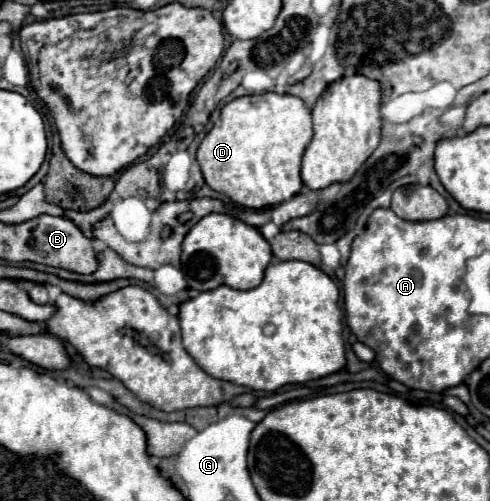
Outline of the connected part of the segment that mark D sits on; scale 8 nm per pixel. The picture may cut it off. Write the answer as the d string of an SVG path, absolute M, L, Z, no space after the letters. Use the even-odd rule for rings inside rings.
M264 92L228 102L214 128L198 148L198 164L206 184L240 206L264 208L280 204L302 190L300 162L312 140L310 108L298 96Z

